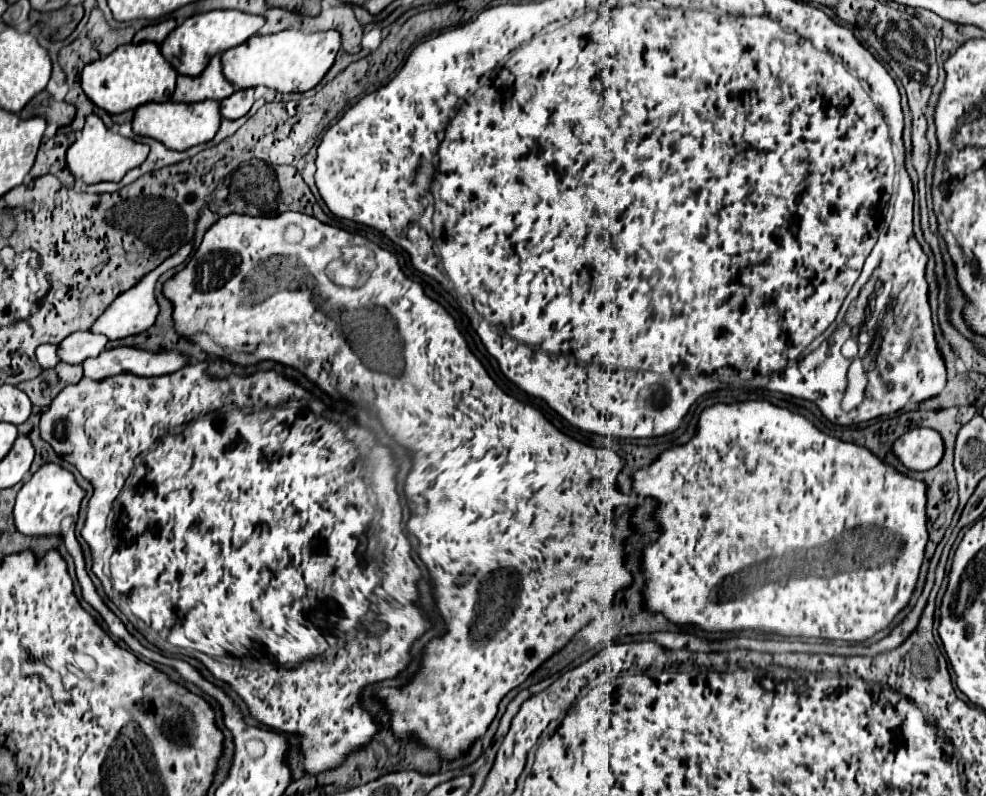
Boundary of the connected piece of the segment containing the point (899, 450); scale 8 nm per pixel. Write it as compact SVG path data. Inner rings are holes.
M912 429L894 443L894 453L912 471L928 471L942 461L944 439L934 429Z

